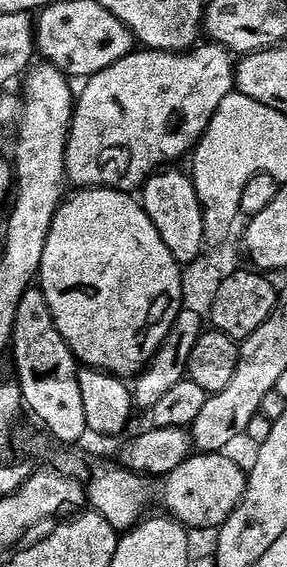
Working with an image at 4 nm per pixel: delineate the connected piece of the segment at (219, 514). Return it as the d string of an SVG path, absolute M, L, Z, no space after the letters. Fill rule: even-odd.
M193 452L174 471L165 473L162 478L164 486L160 489L160 501L164 504L163 512L176 518L189 530L215 530L224 522L226 515L234 511L238 499L244 490L245 470L227 452L202 453Z

